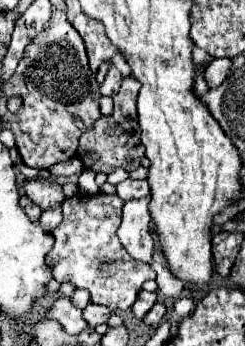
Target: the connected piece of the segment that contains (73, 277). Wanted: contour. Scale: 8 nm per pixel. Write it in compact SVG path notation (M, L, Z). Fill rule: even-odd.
M99 194L99 198L97 196L85 196L85 200L81 200L79 196L65 200L63 202L63 220L51 232L55 236L55 246L47 256L47 264L53 268L55 280L69 282L69 284L75 284L77 288L89 290L93 304L105 304L113 312L131 308L143 282L155 280L155 272L149 266L139 264L137 260L129 258L127 250L121 246L121 242L115 234L119 224L121 224L121 206L123 206L123 200L117 196L109 196L109 194Z

